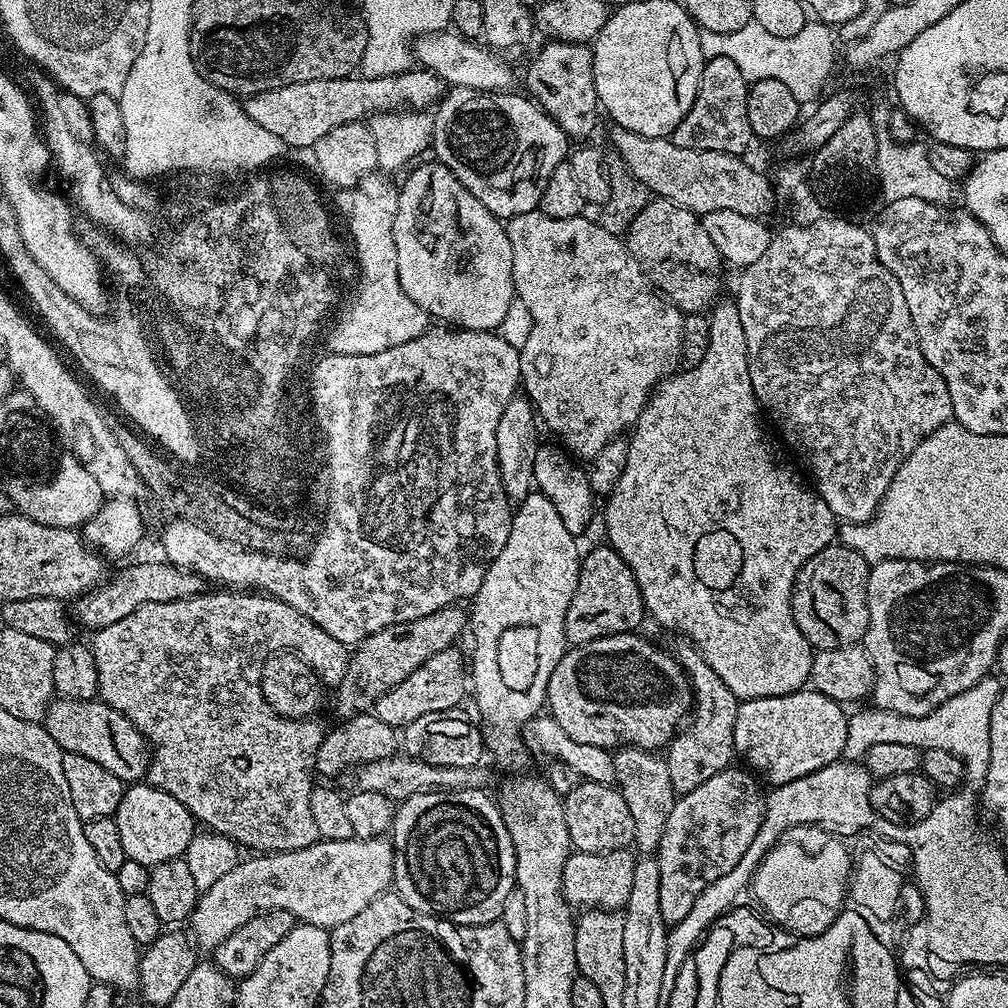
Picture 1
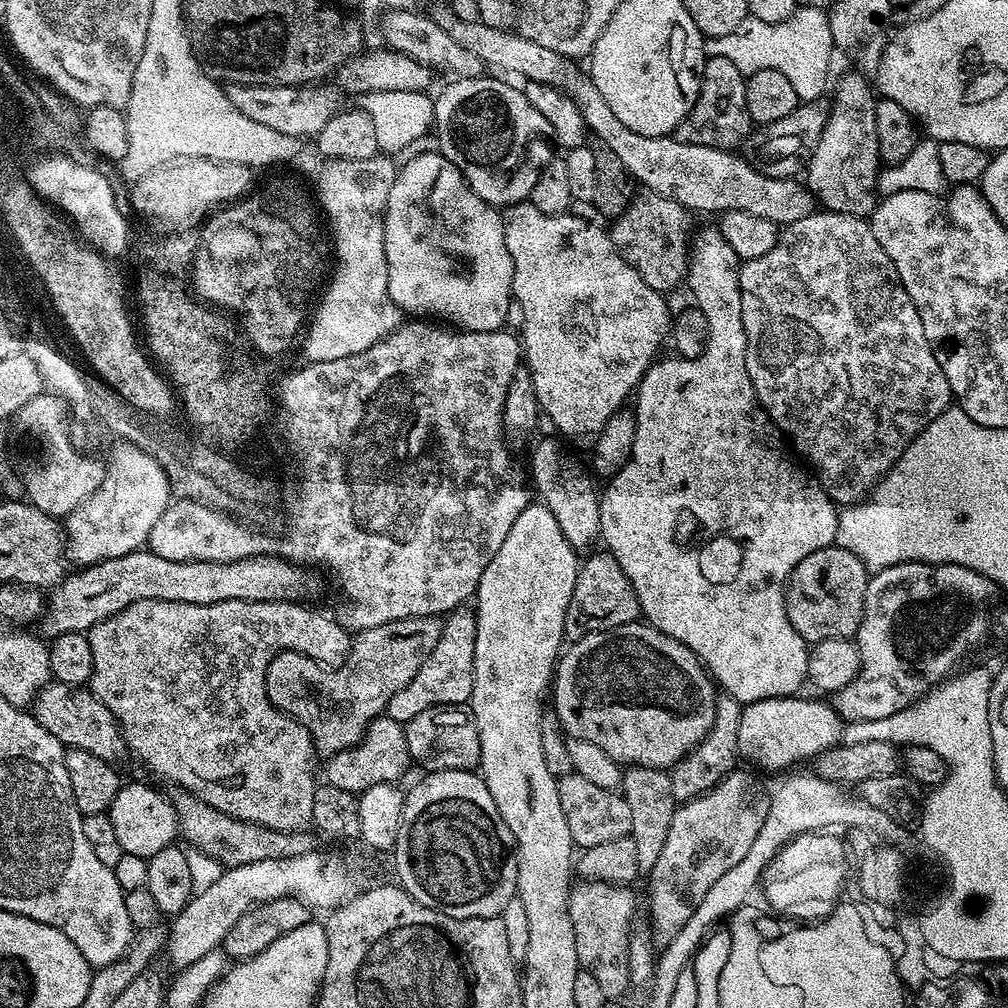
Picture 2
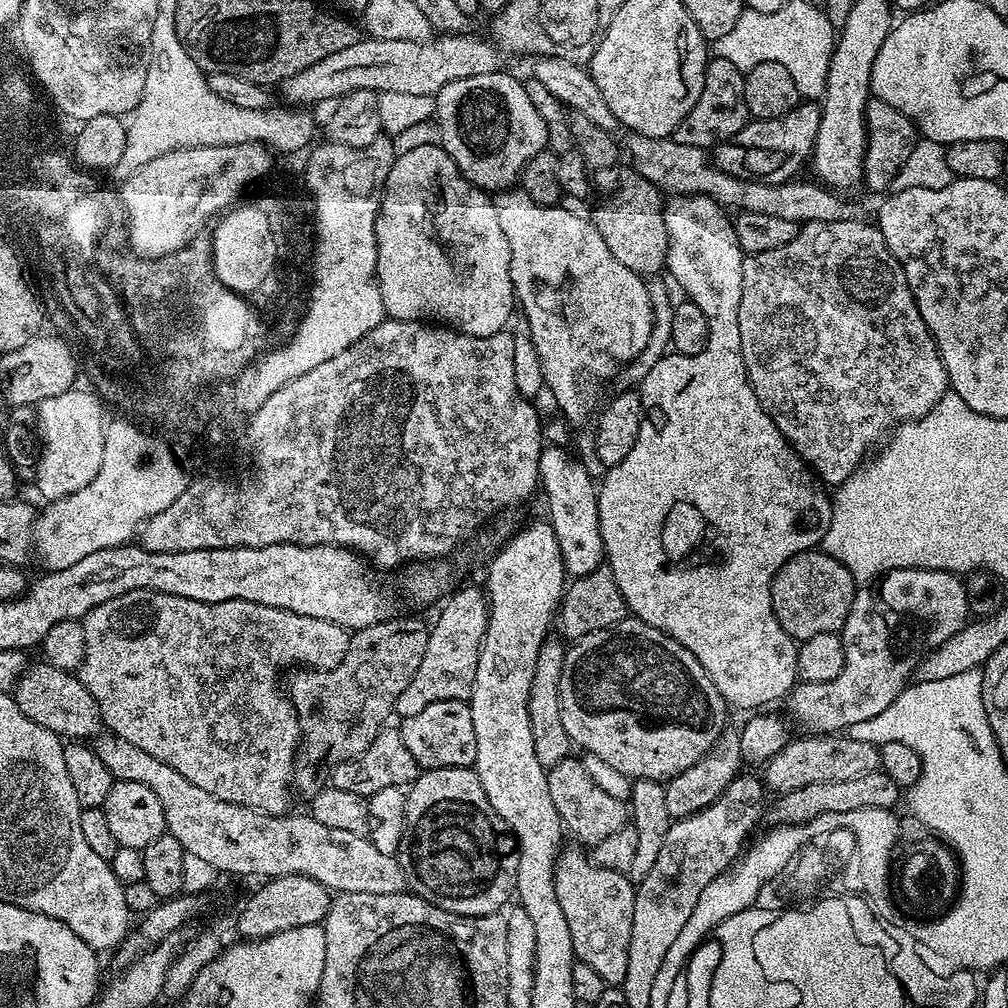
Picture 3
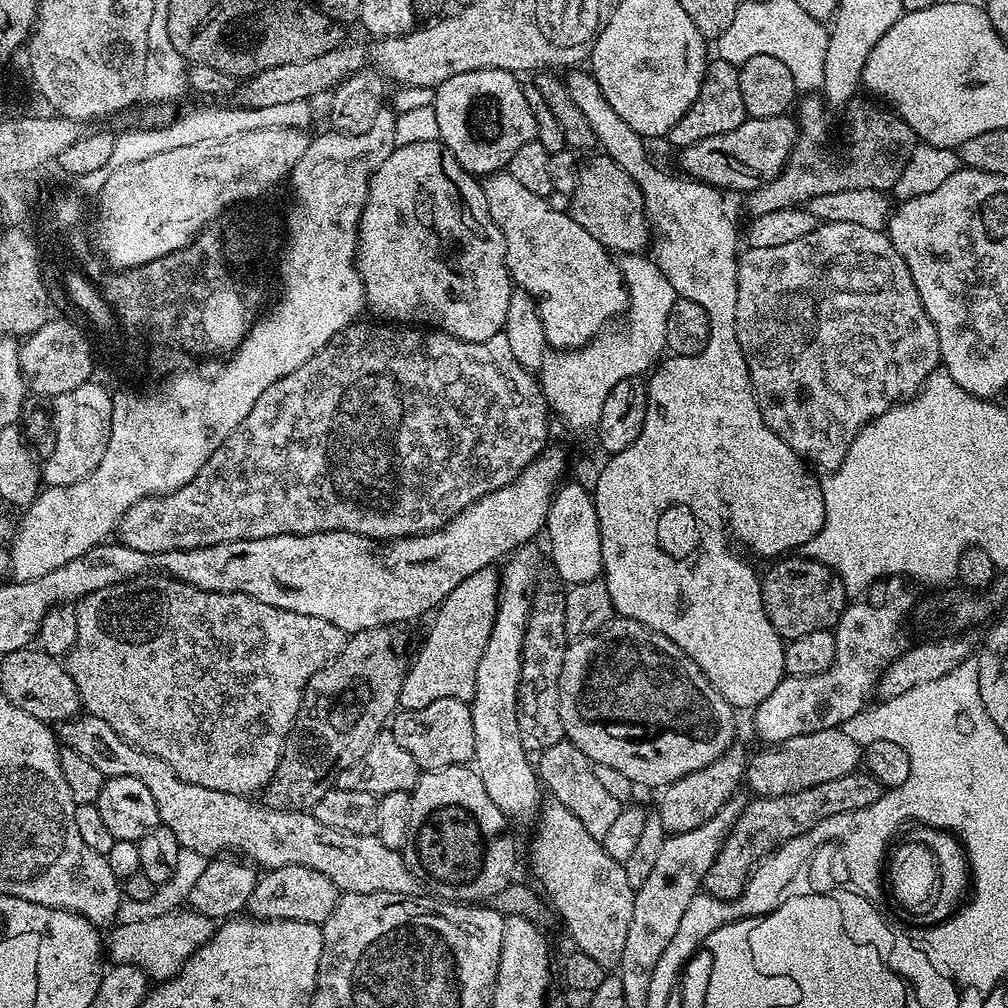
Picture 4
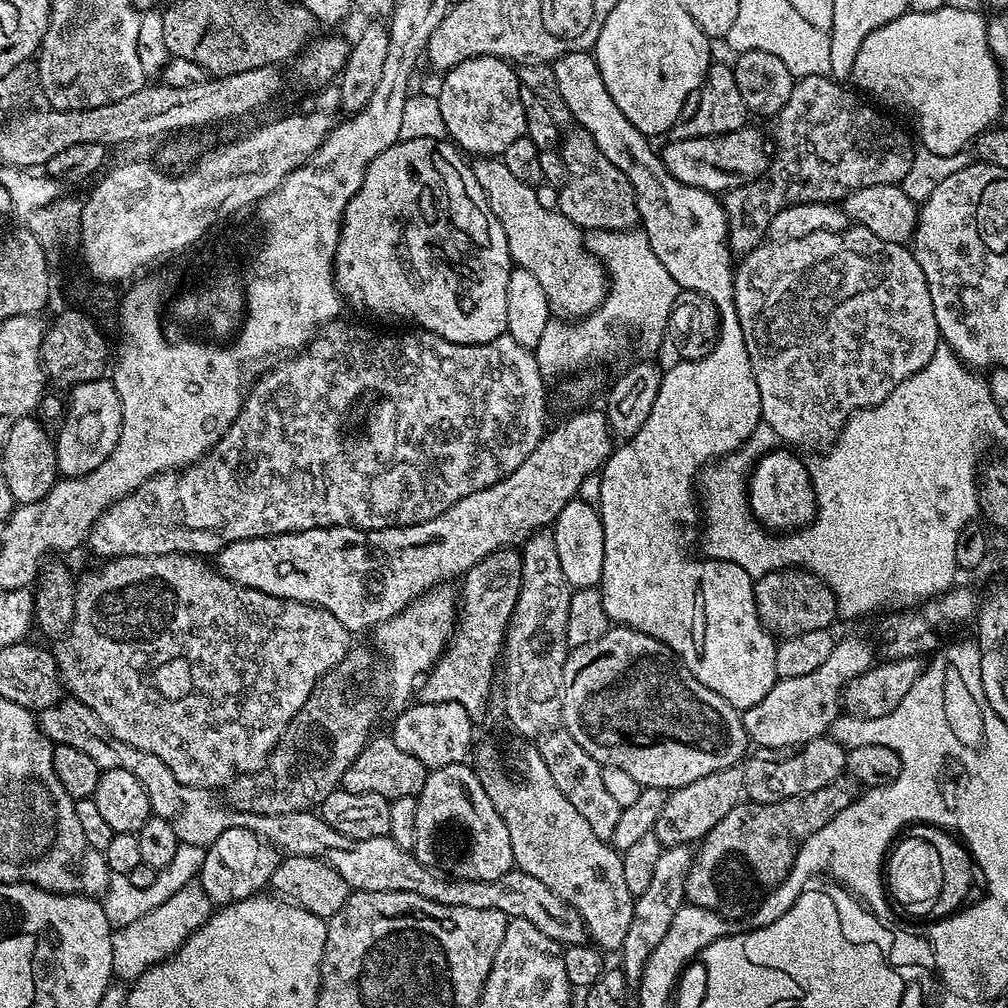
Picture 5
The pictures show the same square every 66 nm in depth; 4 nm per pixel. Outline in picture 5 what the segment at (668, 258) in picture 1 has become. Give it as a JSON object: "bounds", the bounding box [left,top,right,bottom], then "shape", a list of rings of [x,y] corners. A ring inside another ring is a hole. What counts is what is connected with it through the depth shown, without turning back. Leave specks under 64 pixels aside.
{"bounds":[558,126,637,232],"shape":[[[579,126],[569,128],[563,133],[558,151],[562,162],[566,162],[566,178],[558,188],[561,214],[582,230],[593,232],[623,232],[637,227],[636,195],[630,178],[598,150],[588,131]]]}

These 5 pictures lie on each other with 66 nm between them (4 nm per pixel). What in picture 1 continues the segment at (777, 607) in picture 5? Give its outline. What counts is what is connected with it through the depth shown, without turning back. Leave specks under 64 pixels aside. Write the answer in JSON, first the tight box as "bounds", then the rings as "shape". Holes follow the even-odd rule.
{"bounds":[792,542,870,650],"shape":[[[833,542],[827,544],[814,558],[807,560],[798,570],[795,582],[792,583],[792,613],[794,622],[798,622],[798,630],[808,639],[808,643],[816,650],[834,650],[845,648],[851,644],[859,645],[868,632],[868,573],[870,565],[858,550],[850,550],[845,544]]]}

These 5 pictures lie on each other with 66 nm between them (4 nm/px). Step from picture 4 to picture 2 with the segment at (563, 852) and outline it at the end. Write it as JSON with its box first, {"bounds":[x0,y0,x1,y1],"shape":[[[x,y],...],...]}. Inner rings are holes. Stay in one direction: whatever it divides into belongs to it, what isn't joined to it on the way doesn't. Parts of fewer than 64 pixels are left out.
{"bounds":[568,879,637,1002],"shape":[[[581,879],[573,883],[568,894],[576,963],[598,981],[604,999],[608,1002],[623,1001],[628,995],[628,939],[632,933],[632,925],[637,919],[636,896],[632,890],[628,886]]]}

